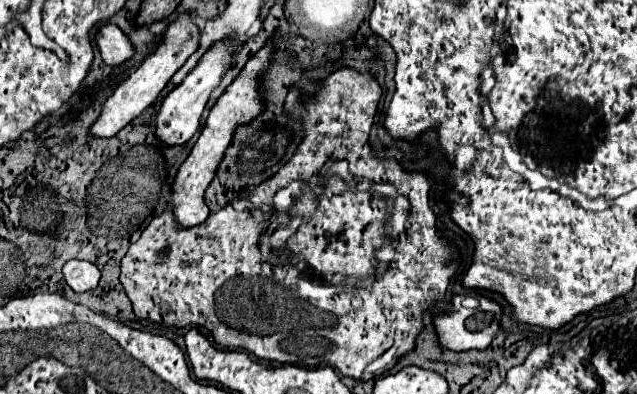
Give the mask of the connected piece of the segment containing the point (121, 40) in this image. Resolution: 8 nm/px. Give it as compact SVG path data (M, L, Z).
M105 23L95 35L95 43L101 53L101 59L111 67L117 67L129 57L133 57L133 45L117 25Z

